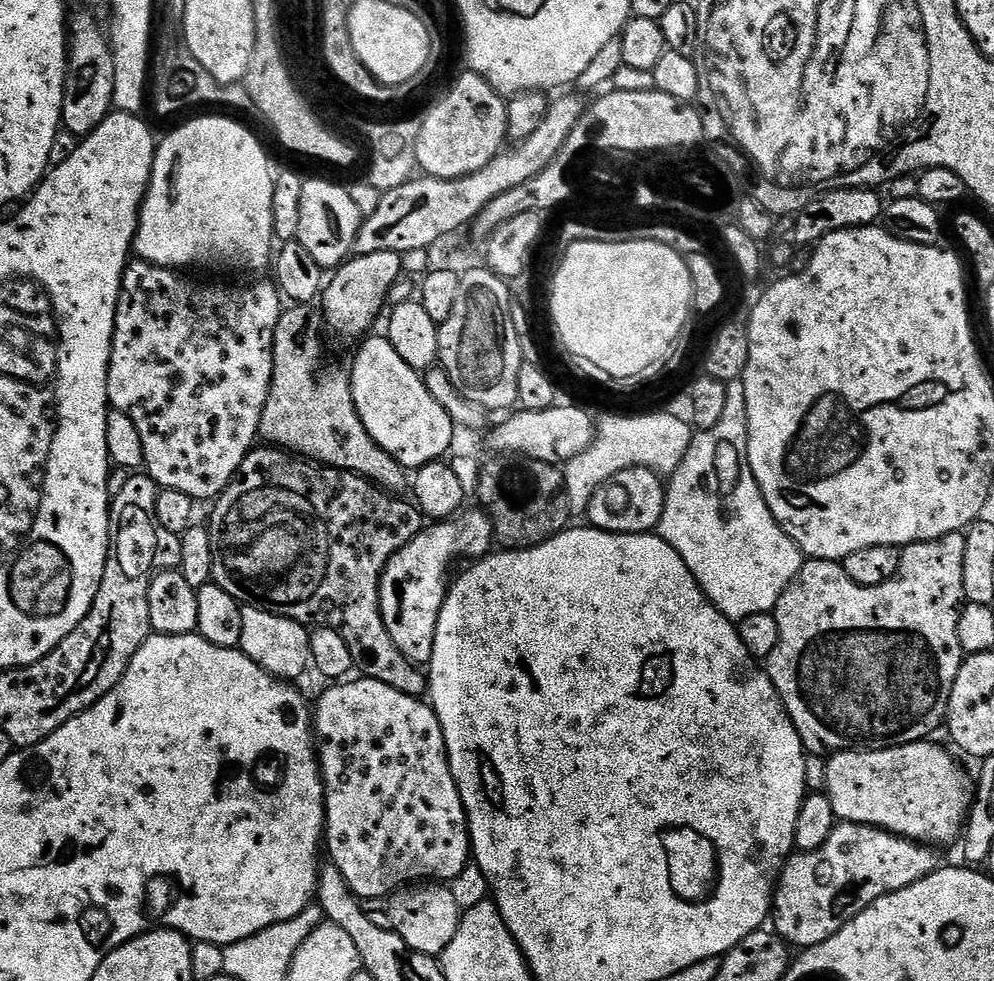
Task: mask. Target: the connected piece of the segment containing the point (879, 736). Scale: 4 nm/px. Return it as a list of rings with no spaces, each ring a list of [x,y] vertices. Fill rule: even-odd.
[[[951,532],[937,540],[924,540],[920,544],[909,544],[901,551],[900,565],[894,574],[882,586],[867,588],[858,586],[846,574],[843,563],[834,560],[805,559],[798,574],[790,582],[788,589],[778,598],[774,615],[778,622],[778,646],[774,646],[774,654],[766,661],[766,671],[776,687],[780,701],[788,716],[794,722],[798,734],[804,743],[805,753],[813,757],[827,758],[837,752],[849,750],[871,750],[873,748],[896,748],[899,744],[924,742],[936,727],[945,723],[948,714],[948,699],[954,686],[954,678],[958,678],[958,670],[966,659],[966,654],[958,642],[958,618],[960,609],[965,603],[962,586],[962,562],[966,558],[966,542],[964,532]]]

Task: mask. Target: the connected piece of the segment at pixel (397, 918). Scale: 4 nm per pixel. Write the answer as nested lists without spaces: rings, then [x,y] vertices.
[[[424,882],[419,886],[405,887],[397,891],[387,904],[388,916],[392,919],[392,931],[397,932],[406,942],[406,946],[410,946],[415,952],[439,957],[440,953],[446,950],[446,946],[450,946],[450,938],[458,934],[462,909],[458,902],[454,902],[451,887],[443,883]]]

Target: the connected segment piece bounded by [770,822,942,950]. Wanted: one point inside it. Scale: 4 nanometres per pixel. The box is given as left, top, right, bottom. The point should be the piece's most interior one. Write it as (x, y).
(818, 892)

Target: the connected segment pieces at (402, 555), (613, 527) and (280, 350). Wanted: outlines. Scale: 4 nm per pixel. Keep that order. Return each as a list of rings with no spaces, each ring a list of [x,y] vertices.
[[[473,506],[469,512],[464,510],[452,516],[451,519],[432,522],[421,527],[420,533],[413,540],[406,542],[406,546],[402,546],[402,550],[398,550],[388,559],[382,578],[378,582],[378,618],[386,626],[394,646],[398,646],[398,650],[402,650],[402,654],[411,664],[431,665],[434,654],[434,638],[438,630],[438,618],[444,605],[444,599],[448,597],[450,587],[448,571],[451,570],[452,563],[455,560],[468,560],[464,562],[483,560],[493,551],[495,539],[496,535],[488,515],[484,513],[483,508]]]
[[[631,468],[614,474],[590,498],[586,520],[593,528],[618,534],[648,534],[659,525],[664,509],[666,484],[655,472],[645,468]]]
[[[288,306],[278,318],[272,347],[272,385],[268,391],[268,401],[262,410],[259,439],[265,445],[295,454],[317,466],[355,472],[389,494],[403,493],[403,488],[407,489],[410,484],[409,473],[394,456],[386,454],[386,450],[382,450],[382,446],[378,446],[378,442],[370,438],[370,434],[366,434],[366,426],[362,426],[362,418],[358,418],[358,410],[354,406],[349,373],[340,368],[328,368],[325,372],[320,372],[320,367],[324,364],[324,340],[320,337],[322,316],[319,311],[311,312],[312,310],[308,306]]]

